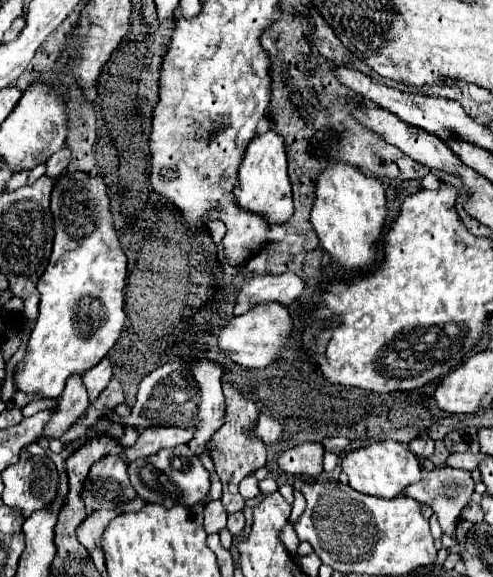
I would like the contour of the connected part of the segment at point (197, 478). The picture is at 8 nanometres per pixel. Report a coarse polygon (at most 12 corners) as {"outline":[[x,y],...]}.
{"outline":[[187,444],[129,462],[141,498],[165,508],[207,498],[209,472]]}

